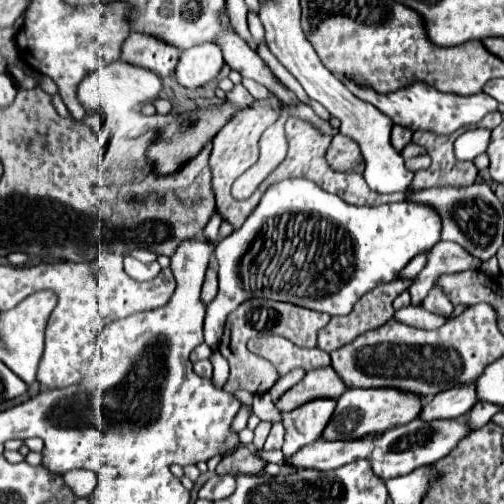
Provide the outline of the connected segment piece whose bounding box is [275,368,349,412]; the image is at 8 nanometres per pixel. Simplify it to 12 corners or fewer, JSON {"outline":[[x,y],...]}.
{"outline":[[333,368],[307,372],[275,402],[289,412],[317,398],[339,400],[347,384]]}

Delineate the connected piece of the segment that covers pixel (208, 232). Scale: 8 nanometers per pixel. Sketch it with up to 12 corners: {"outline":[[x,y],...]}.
{"outline":[[219,210],[211,216],[203,232],[207,240],[213,244],[219,240],[219,224],[221,218]]}

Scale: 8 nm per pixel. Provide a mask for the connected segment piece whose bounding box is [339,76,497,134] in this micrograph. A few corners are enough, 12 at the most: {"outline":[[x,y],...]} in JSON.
{"outline":[[339,76],[353,96],[409,130],[451,134],[497,110],[485,92],[427,82],[379,94]]}

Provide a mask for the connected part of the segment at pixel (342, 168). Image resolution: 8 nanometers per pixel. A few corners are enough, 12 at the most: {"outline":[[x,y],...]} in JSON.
{"outline":[[333,136],[327,162],[337,172],[363,172],[357,144]]}

